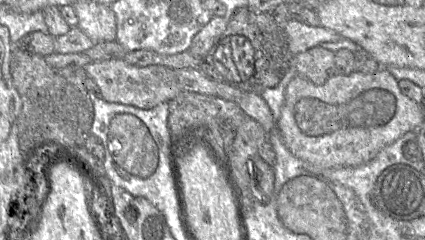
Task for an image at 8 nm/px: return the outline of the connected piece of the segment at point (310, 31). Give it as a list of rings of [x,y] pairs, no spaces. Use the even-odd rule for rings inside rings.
[[[294,19],[289,20],[284,26],[289,50],[297,55],[324,42],[337,42],[342,36],[334,30],[322,25],[310,26]]]

